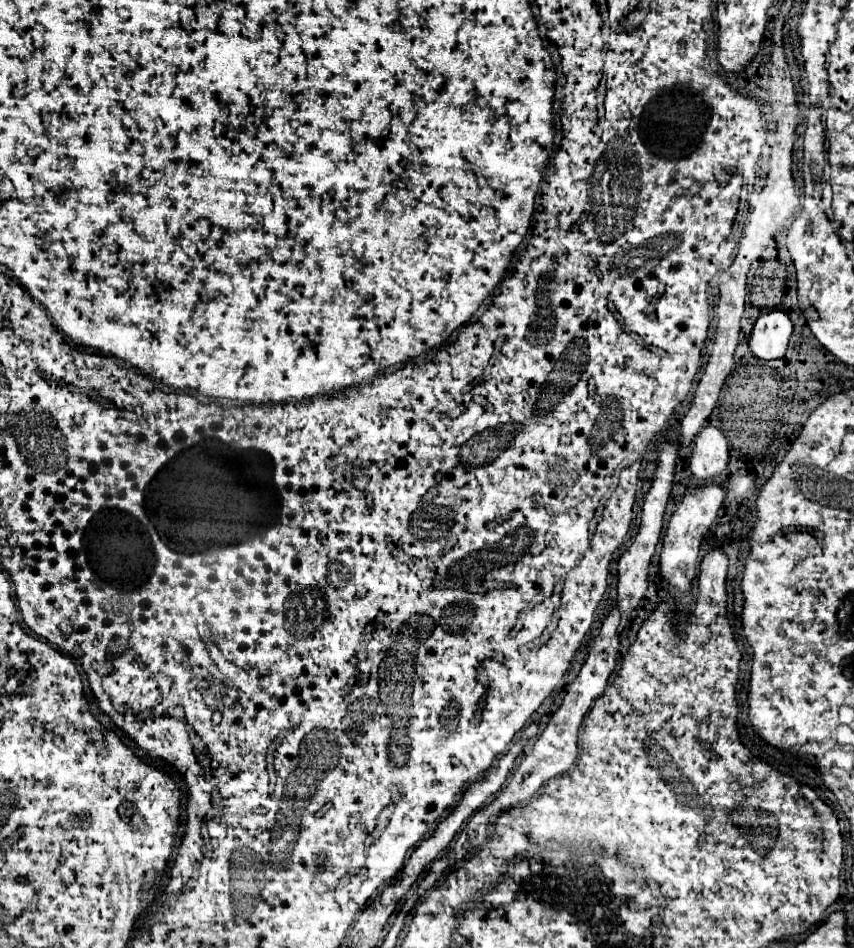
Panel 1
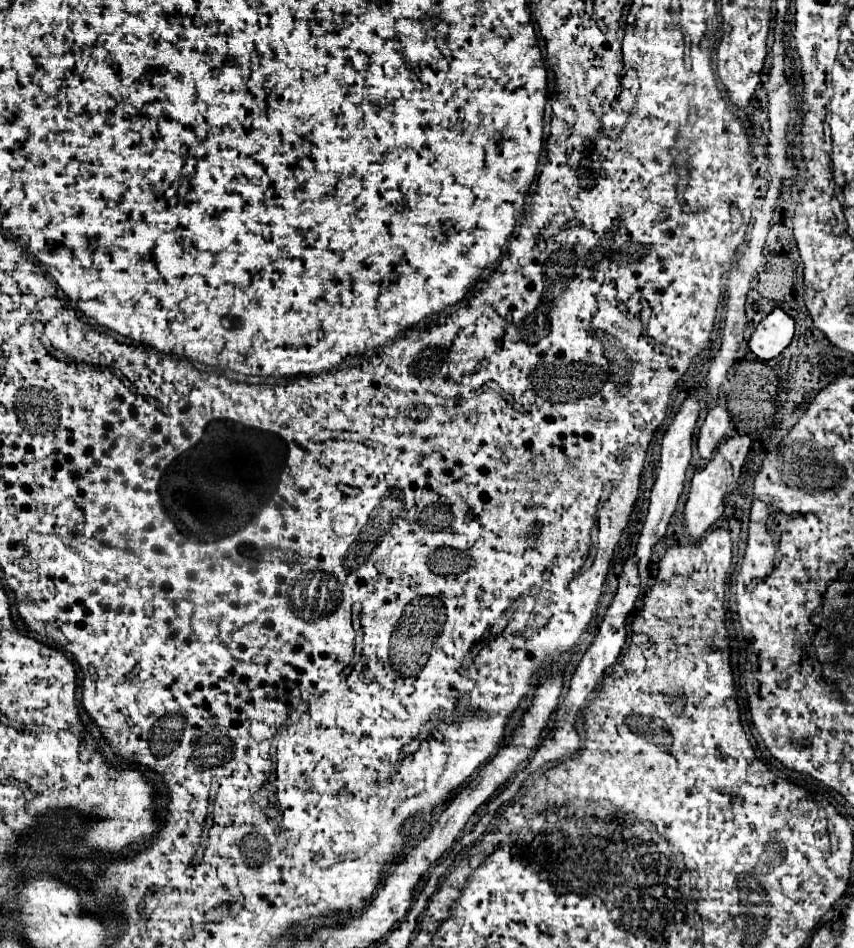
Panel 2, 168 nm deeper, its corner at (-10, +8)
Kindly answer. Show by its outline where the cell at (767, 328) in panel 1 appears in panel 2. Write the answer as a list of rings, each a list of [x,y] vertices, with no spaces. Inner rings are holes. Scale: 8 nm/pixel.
[[[775,308],[767,318],[763,318],[749,338],[749,350],[759,360],[773,360],[779,356],[793,338],[793,318],[781,308]]]

